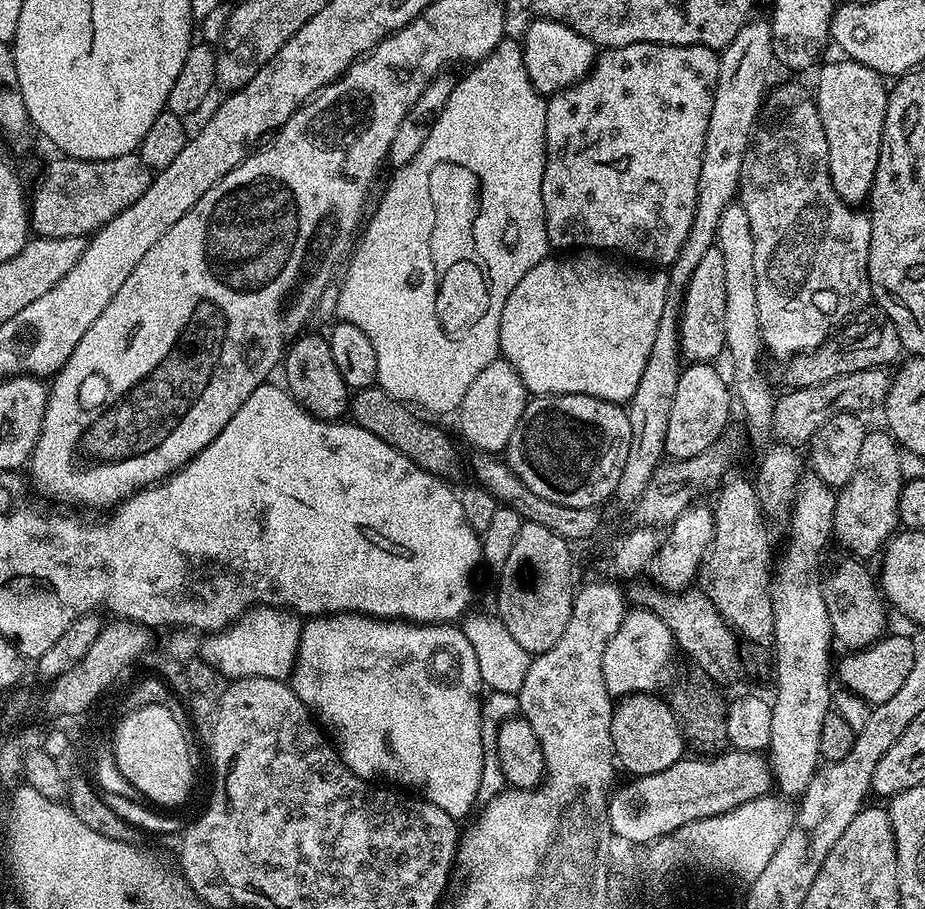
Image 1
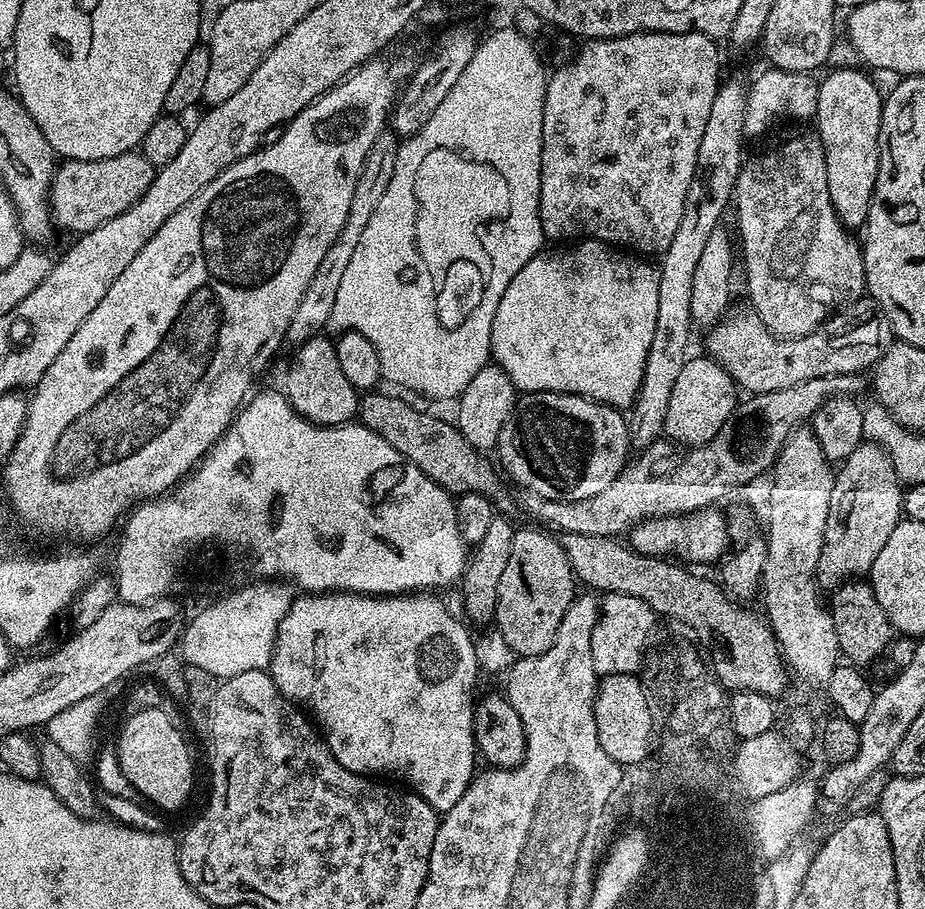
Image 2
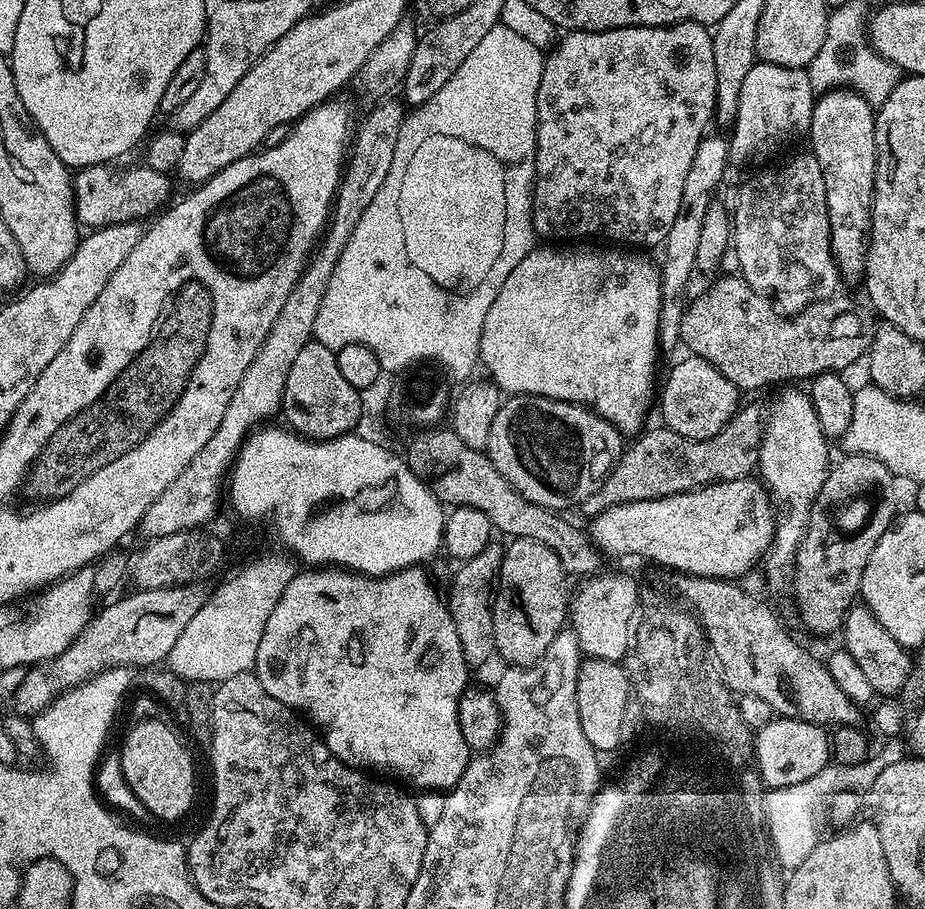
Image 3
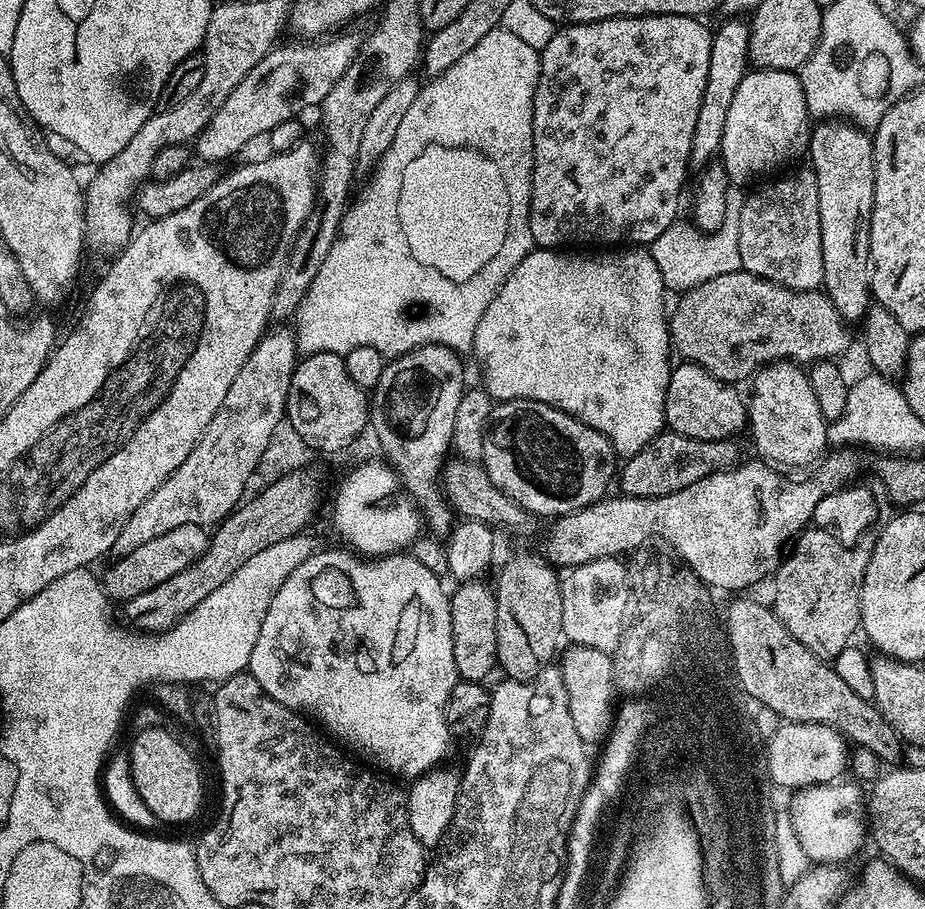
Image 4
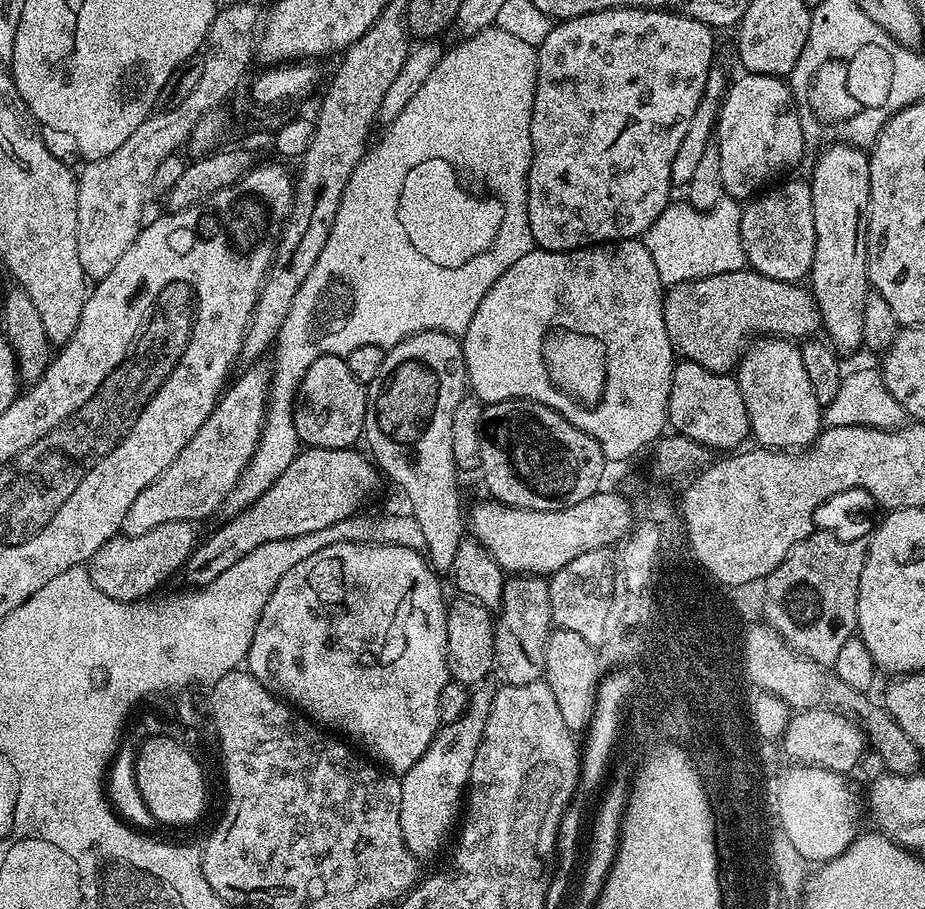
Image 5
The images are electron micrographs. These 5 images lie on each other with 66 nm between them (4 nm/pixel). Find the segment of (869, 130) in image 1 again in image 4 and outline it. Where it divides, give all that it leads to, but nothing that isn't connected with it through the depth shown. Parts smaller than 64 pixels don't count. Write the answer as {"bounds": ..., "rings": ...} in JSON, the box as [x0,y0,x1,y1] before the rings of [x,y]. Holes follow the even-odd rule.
{"bounds":[807,118,874,322],"rings":[[[824,118],[820,124],[811,129],[808,142],[807,155],[812,156],[811,167],[816,174],[818,182],[818,214],[822,222],[822,262],[824,263],[824,283],[823,291],[834,302],[838,314],[849,322],[860,322],[864,319],[865,312],[870,307],[870,257],[868,254],[868,239],[870,238],[870,222],[872,221],[872,199],[874,198],[874,154],[872,153],[872,136],[865,129],[849,122],[844,118]]]}

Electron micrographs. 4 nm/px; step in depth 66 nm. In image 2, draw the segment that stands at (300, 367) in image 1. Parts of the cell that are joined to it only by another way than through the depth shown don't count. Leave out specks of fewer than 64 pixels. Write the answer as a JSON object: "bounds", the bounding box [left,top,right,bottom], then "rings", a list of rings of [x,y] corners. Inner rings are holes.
{"bounds":[282,334,361,428],"rings":[[[321,334],[310,338],[305,344],[299,345],[292,356],[292,361],[288,364],[288,377],[284,380],[282,391],[292,404],[292,409],[304,420],[312,424],[321,424],[324,428],[337,428],[339,424],[347,424],[357,415],[361,397],[358,389],[350,386],[350,382],[342,375],[342,366],[338,363],[335,343],[331,339],[327,340],[327,335]]]}

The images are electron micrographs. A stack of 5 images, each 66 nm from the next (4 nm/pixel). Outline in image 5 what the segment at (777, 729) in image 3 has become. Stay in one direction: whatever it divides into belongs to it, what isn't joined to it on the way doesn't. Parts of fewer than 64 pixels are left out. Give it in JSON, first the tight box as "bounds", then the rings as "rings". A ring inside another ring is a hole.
{"bounds":[782,707,866,774],"rings":[[[815,707],[806,712],[797,711],[784,729],[782,743],[789,758],[797,765],[825,768],[841,774],[856,772],[866,753],[866,737],[855,719],[843,712],[831,712],[829,708]]]}

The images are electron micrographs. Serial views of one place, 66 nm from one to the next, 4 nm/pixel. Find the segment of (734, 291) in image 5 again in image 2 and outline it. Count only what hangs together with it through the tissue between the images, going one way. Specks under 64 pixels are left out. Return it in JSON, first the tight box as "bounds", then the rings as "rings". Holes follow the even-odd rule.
{"bounds":[706,298,894,394],"rings":[[[871,298],[854,300],[850,305],[850,310],[840,311],[829,315],[828,319],[810,334],[793,336],[791,338],[775,336],[758,319],[755,312],[751,310],[745,310],[745,312],[740,313],[738,316],[728,314],[717,320],[715,324],[707,329],[708,349],[706,349],[706,352],[711,359],[718,361],[732,375],[734,383],[743,389],[743,391],[745,388],[745,393],[748,394],[797,388],[802,382],[810,382],[810,378],[851,376],[863,373],[865,371],[863,368],[871,369],[875,366],[882,358],[882,354],[886,354],[888,347],[894,343],[892,324],[886,318],[882,306],[878,306],[875,300]]]}

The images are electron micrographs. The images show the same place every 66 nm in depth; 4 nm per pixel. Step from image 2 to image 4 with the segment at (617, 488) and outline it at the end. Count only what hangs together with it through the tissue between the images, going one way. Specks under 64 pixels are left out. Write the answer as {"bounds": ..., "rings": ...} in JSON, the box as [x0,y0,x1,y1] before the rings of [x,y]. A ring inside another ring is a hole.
{"bounds":[618,430,741,496],"rings":[[[671,430],[661,431],[638,454],[627,457],[618,472],[619,491],[626,496],[665,496],[702,478],[731,468],[741,459],[735,439],[699,440]],[[740,456],[740,457],[739,457]]]}

